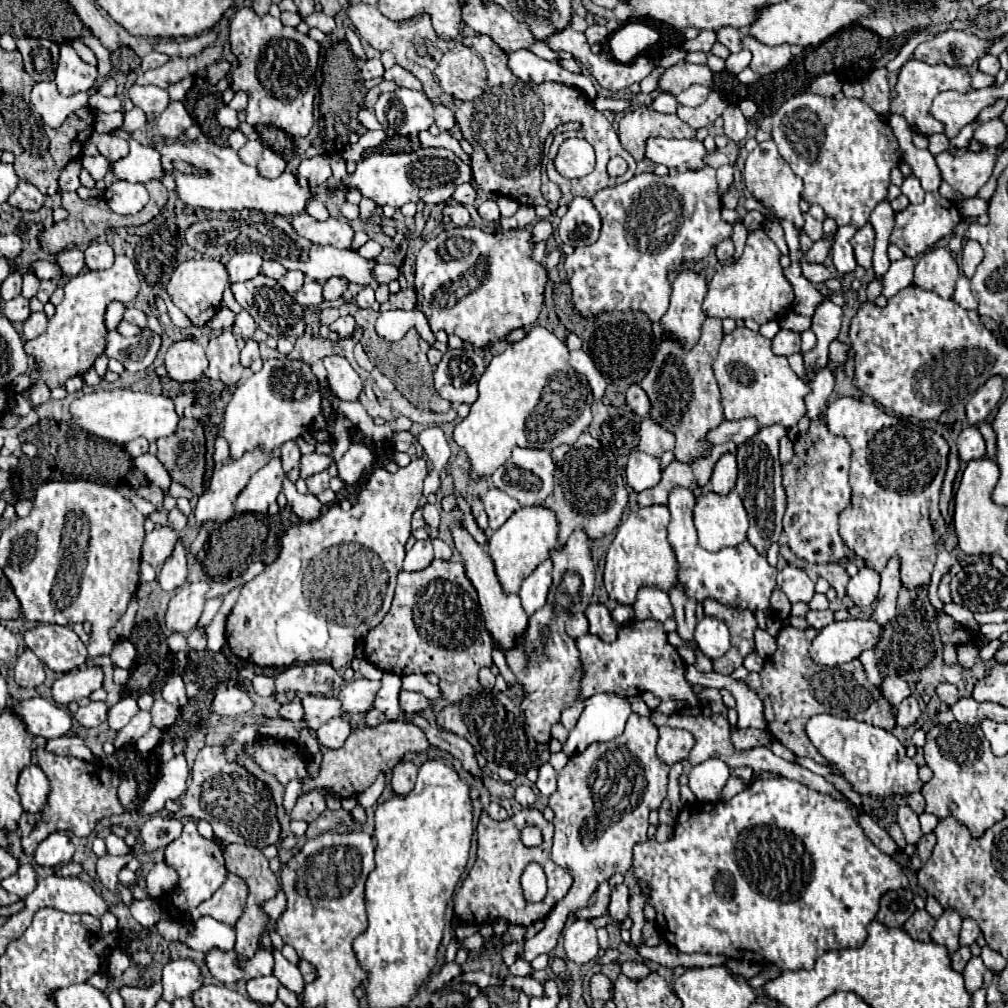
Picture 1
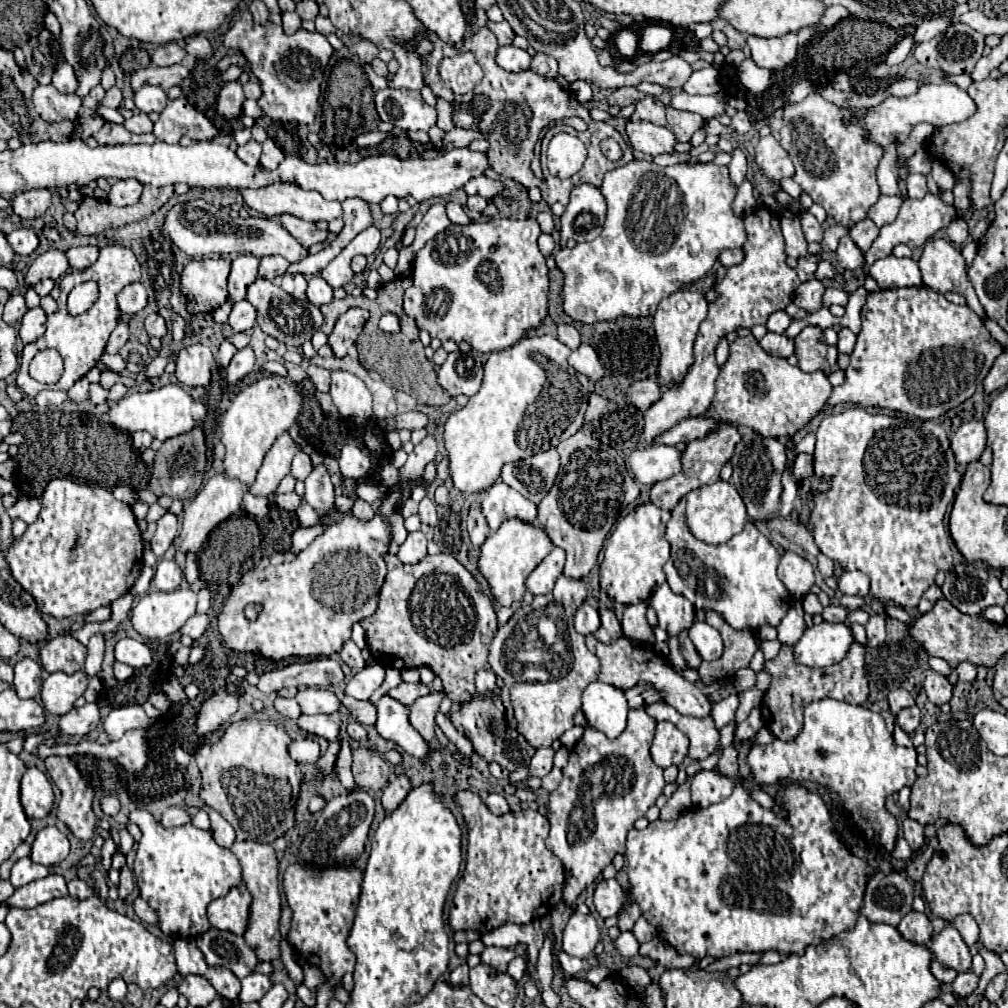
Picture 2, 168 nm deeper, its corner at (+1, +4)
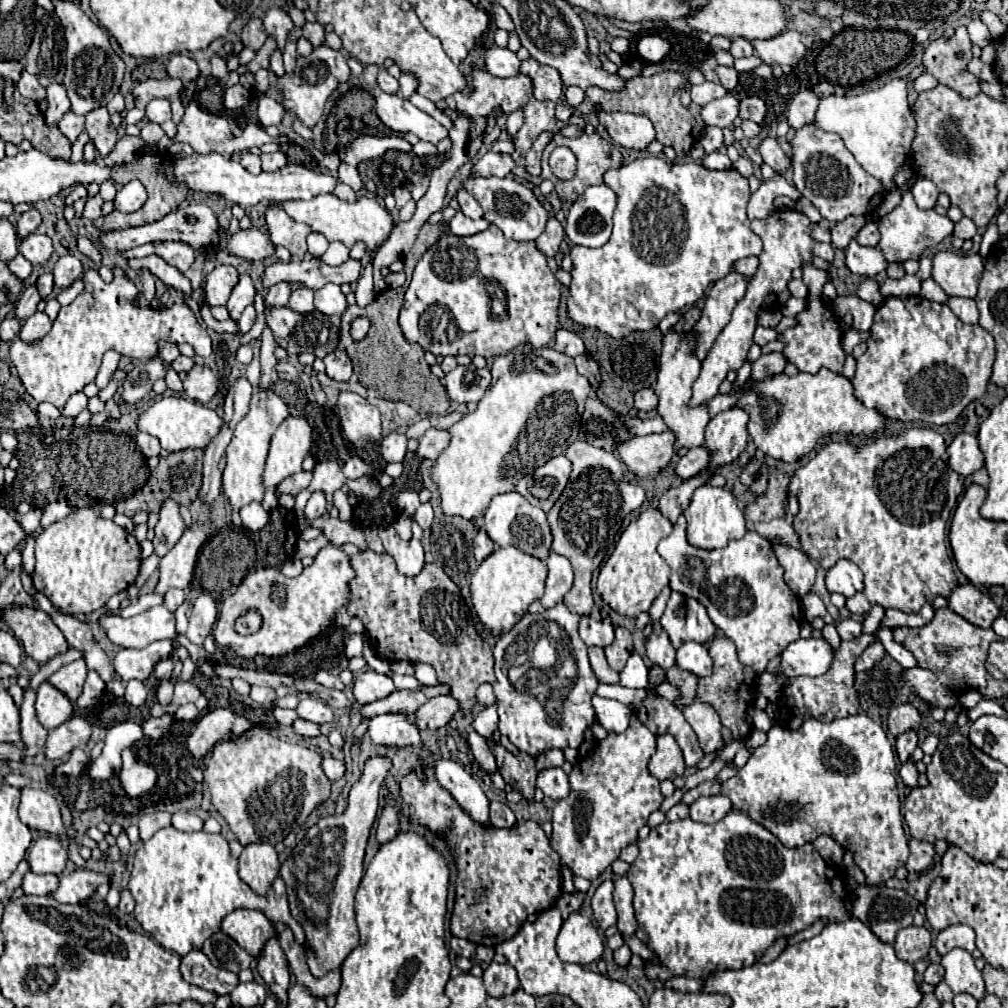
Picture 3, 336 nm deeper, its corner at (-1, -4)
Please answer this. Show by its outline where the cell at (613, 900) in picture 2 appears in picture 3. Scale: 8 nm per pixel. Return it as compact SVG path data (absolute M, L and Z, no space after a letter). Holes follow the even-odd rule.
M602 881L592 895L592 911L602 929L616 925L616 909L614 909L612 893L614 893L612 881Z

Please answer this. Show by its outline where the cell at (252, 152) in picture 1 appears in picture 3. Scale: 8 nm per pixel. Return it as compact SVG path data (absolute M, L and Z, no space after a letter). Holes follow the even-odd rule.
M250 151L242 153L242 157L240 157L240 165L242 165L246 171L250 171L252 175L258 175L258 173L262 171L262 169L260 169L260 157L254 155L254 153L250 153Z

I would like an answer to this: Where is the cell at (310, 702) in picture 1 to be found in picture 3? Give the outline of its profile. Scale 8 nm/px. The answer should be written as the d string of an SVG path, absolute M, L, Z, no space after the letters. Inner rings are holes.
M306 695L306 697L300 699L300 703L298 703L298 707L296 707L296 713L298 713L302 719L312 721L312 723L318 723L318 725L330 723L332 717L334 717L334 715L332 715L332 709L330 709L322 699L310 697L310 695Z

